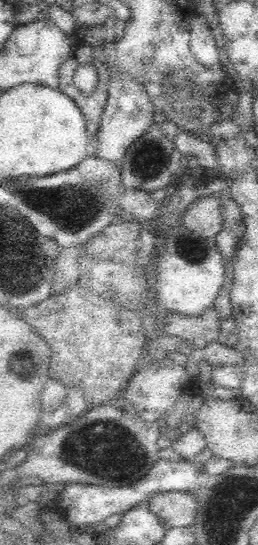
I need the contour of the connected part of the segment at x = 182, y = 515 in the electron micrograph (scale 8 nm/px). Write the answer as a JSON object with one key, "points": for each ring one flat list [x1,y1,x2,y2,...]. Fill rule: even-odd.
{"points":[[180,491,156,493,148,503,148,509,166,527,187,528,193,525,196,515,196,496]]}

